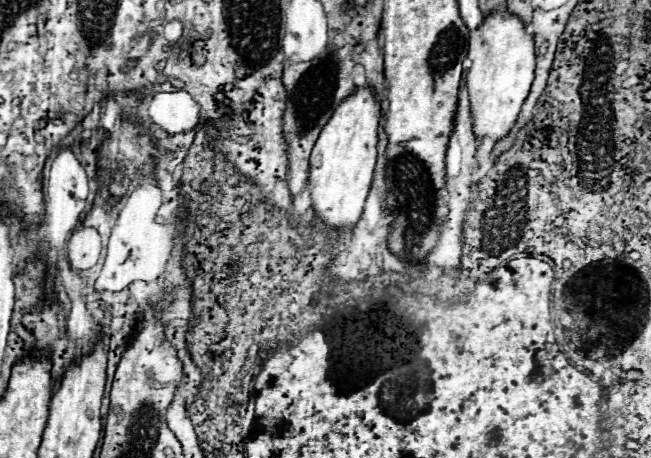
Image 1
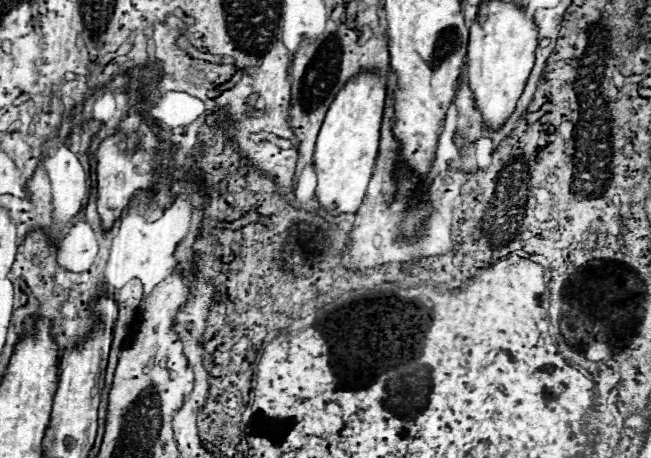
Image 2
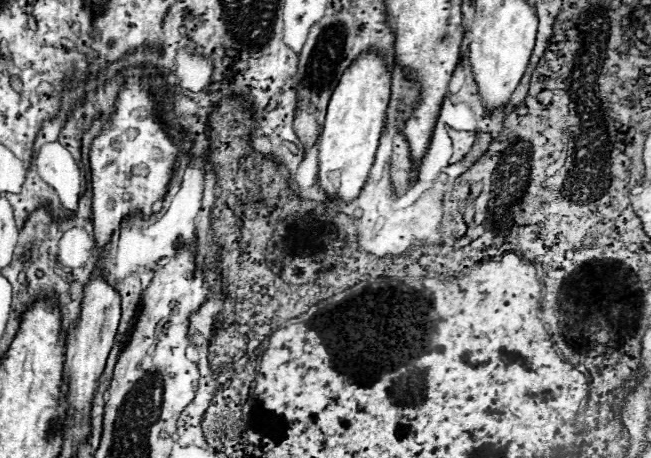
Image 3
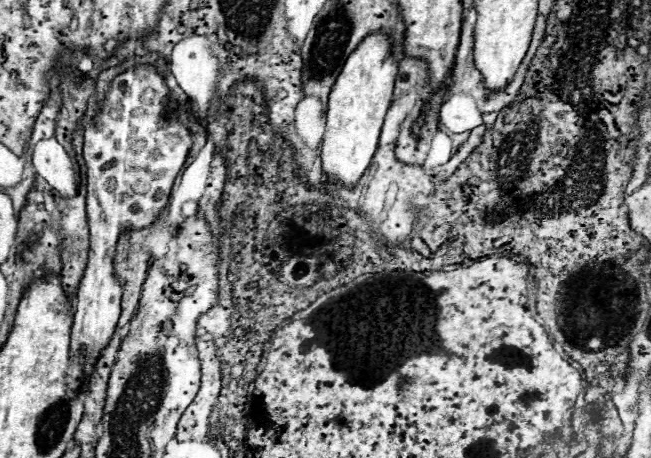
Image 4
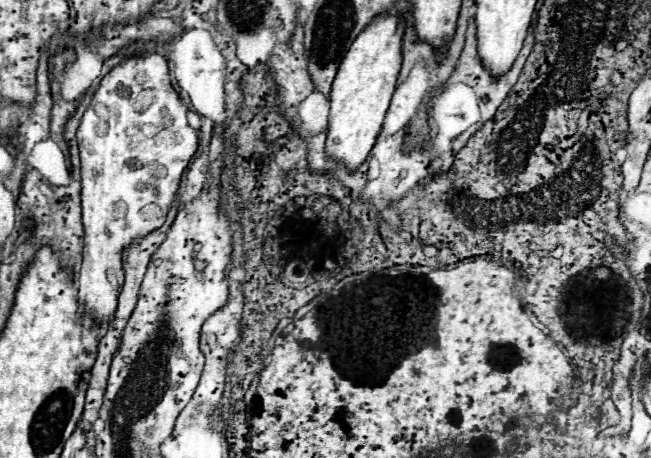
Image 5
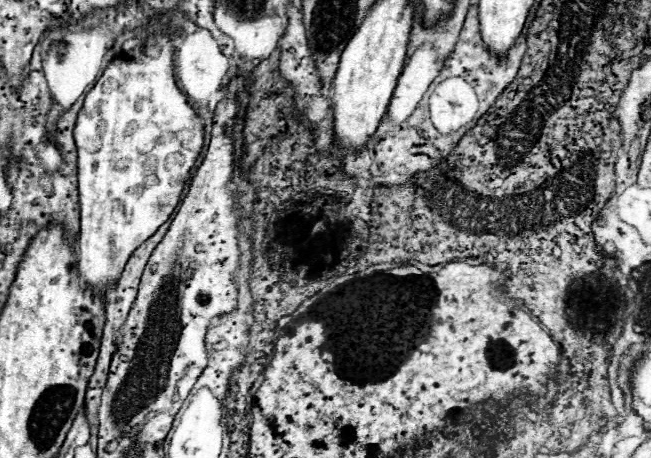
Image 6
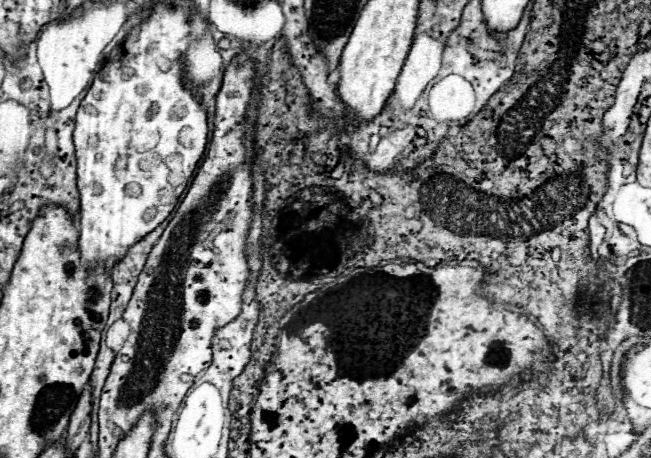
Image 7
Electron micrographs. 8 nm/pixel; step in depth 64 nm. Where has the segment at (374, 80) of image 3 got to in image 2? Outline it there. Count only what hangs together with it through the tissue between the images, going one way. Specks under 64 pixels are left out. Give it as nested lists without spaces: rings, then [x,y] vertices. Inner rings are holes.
[[[366,70],[356,74],[344,86],[344,90],[340,90],[320,128],[312,156],[314,172],[318,176],[318,186],[314,194],[318,204],[332,216],[356,214],[366,196],[366,188],[374,172],[378,154],[380,122],[386,98],[384,84],[386,78],[380,78],[378,74]]]

